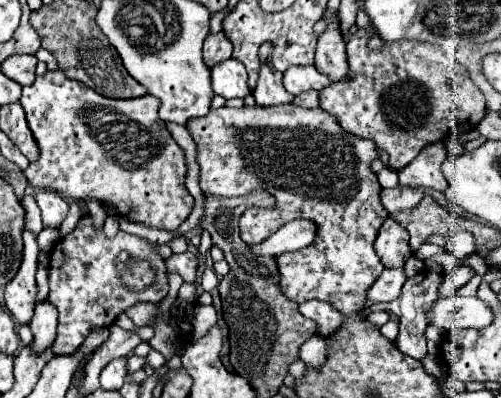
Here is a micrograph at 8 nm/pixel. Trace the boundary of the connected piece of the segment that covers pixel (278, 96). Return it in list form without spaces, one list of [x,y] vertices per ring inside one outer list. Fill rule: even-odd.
[[[264,43],[260,47],[260,57],[264,59],[264,67],[260,71],[258,85],[252,93],[256,99],[256,105],[260,105],[260,107],[292,103],[292,99],[294,99],[282,85],[282,73],[272,71],[272,67],[268,67],[268,55],[270,53],[272,53],[272,43]]]

